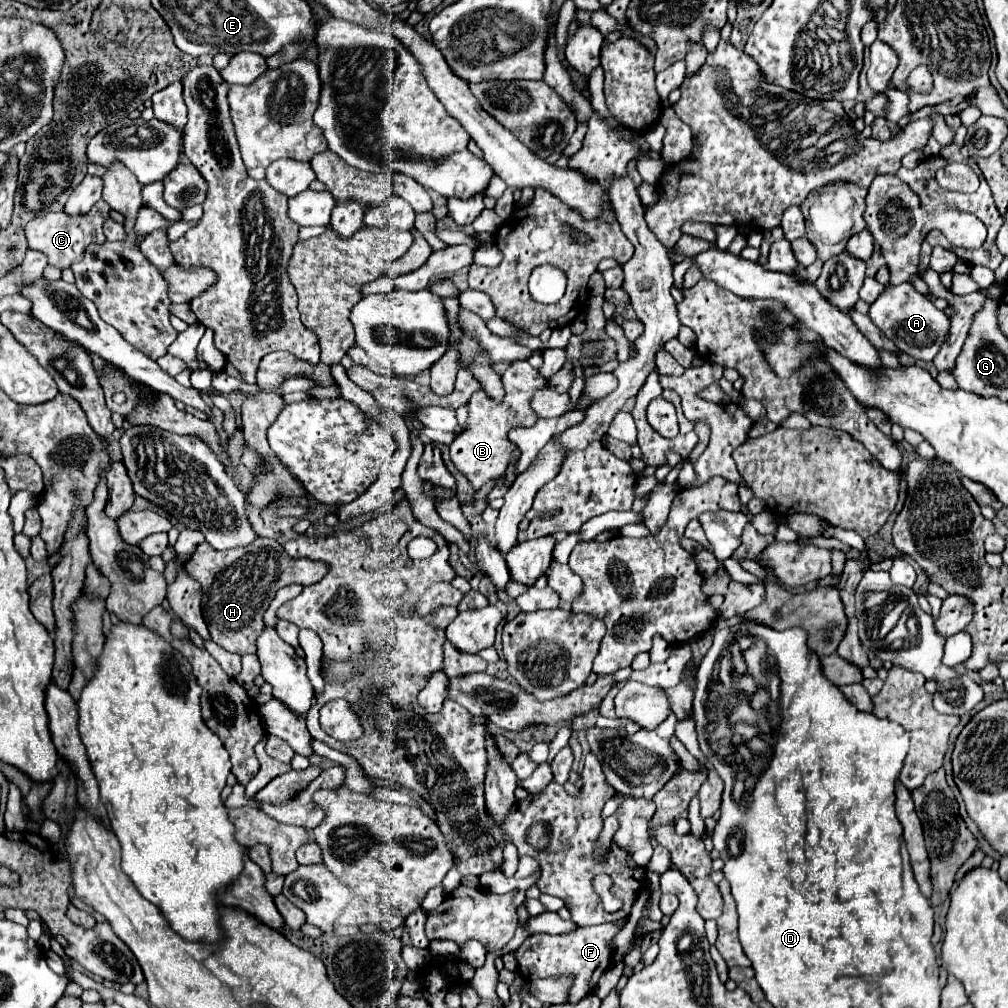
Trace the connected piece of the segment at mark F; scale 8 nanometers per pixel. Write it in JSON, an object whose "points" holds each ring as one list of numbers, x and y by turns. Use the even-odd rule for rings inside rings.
{"points":[[615,922,599,924,599,926,583,926,575,928,567,934,551,936,551,934,533,934,529,936,517,950,513,950,513,956,519,964,519,974,527,980,547,978,547,976,559,976,559,974,573,974,573,990,569,996,569,1002,581,1000,591,990,595,990,601,974,611,966,613,962,613,936,623,926]]}

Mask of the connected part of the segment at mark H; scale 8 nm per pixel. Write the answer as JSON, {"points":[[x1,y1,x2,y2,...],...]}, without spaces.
{"points":[[257,536,257,540,249,546,223,550,219,576,217,566,213,568,213,554,217,552,219,550,211,548,209,542,203,542,187,560,185,568,201,584,203,618,209,626,211,640,235,654,249,654,257,650,255,642,265,628,263,614,267,612,279,588,289,584,315,584,329,572,329,566,325,562,309,558,291,558,279,542,265,536]]}

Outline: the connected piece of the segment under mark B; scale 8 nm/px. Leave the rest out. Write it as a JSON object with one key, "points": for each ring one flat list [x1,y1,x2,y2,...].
{"points":[[515,360,509,364,509,368,503,374,503,388,505,396,499,400,493,400,487,392,477,390,471,394,469,400,469,418,465,430,461,430,455,440,451,442,451,460,463,472,475,490,479,490,485,482,501,476,507,466,513,460,519,460,521,450,517,444,513,444,507,436,507,432,515,426,533,426,539,416,531,406,531,398,537,390,547,388,547,380,527,362,527,360]]}

